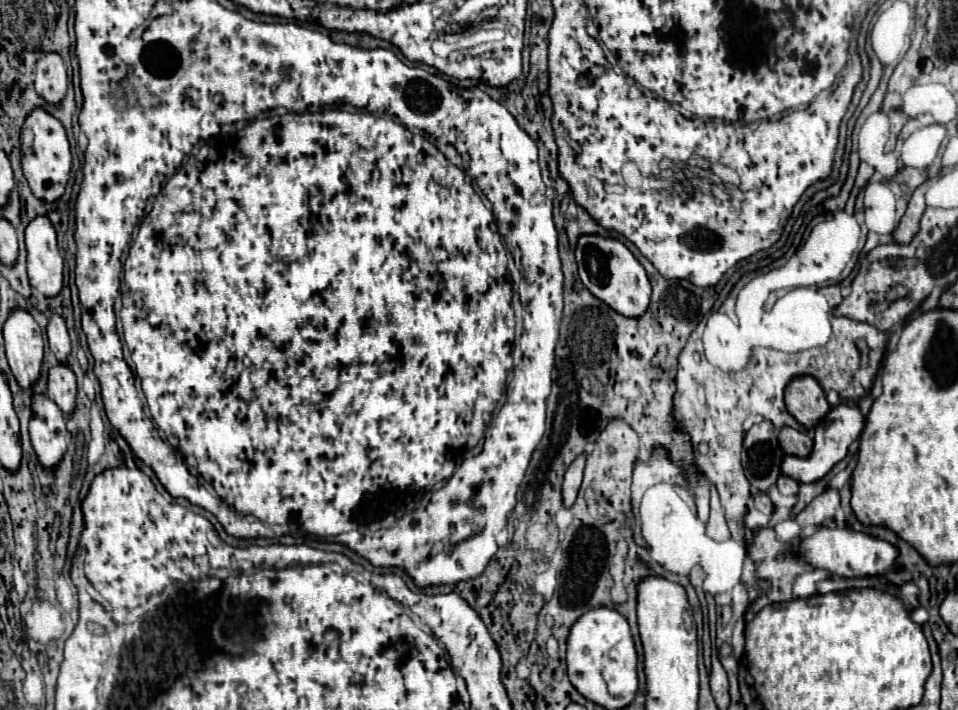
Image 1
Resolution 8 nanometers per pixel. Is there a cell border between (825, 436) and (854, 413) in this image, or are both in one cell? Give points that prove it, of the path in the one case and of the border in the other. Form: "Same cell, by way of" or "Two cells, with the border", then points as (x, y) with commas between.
Same cell, by way of (843, 429)

